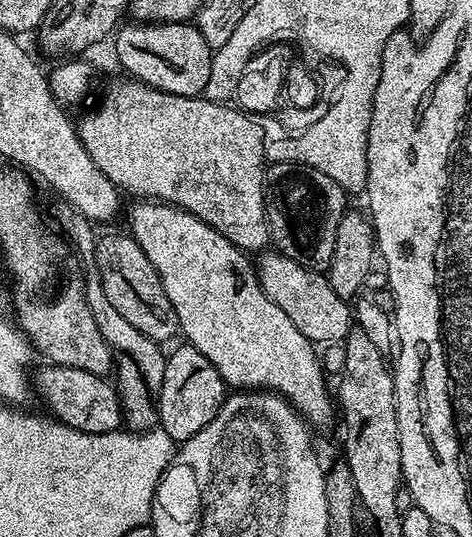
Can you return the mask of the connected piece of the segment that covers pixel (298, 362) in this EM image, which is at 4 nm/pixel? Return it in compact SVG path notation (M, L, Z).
M143 199L135 203L135 206L131 209L131 229L129 228L129 233L130 236L135 238L135 241L141 247L141 251L145 251L149 263L153 263L153 267L165 287L165 295L169 295L169 303L173 303L173 311L177 311L179 333L182 336L187 336L184 337L186 344L192 345L197 351L201 351L201 355L205 355L205 359L209 359L209 363L213 363L213 367L217 367L224 386L230 387L235 391L270 391L272 393L278 393L298 413L303 414L304 418L312 426L327 425L330 423L331 409L333 413L333 393L332 390L331 393L327 390L328 378L324 374L320 354L317 352L313 342L305 335L301 335L301 331L297 331L297 327L293 327L293 319L289 319L289 315L285 315L285 311L281 311L281 307L277 307L277 303L273 303L273 299L269 299L269 295L265 295L265 291L259 285L259 274L256 266L253 264L252 258L251 261L247 258L250 256L244 250L238 249L233 243L229 243L229 239L225 239L225 235L221 235L213 227L209 227L209 223L205 223L201 219L194 217L189 211L178 209L177 206L168 205L162 201L148 201Z

